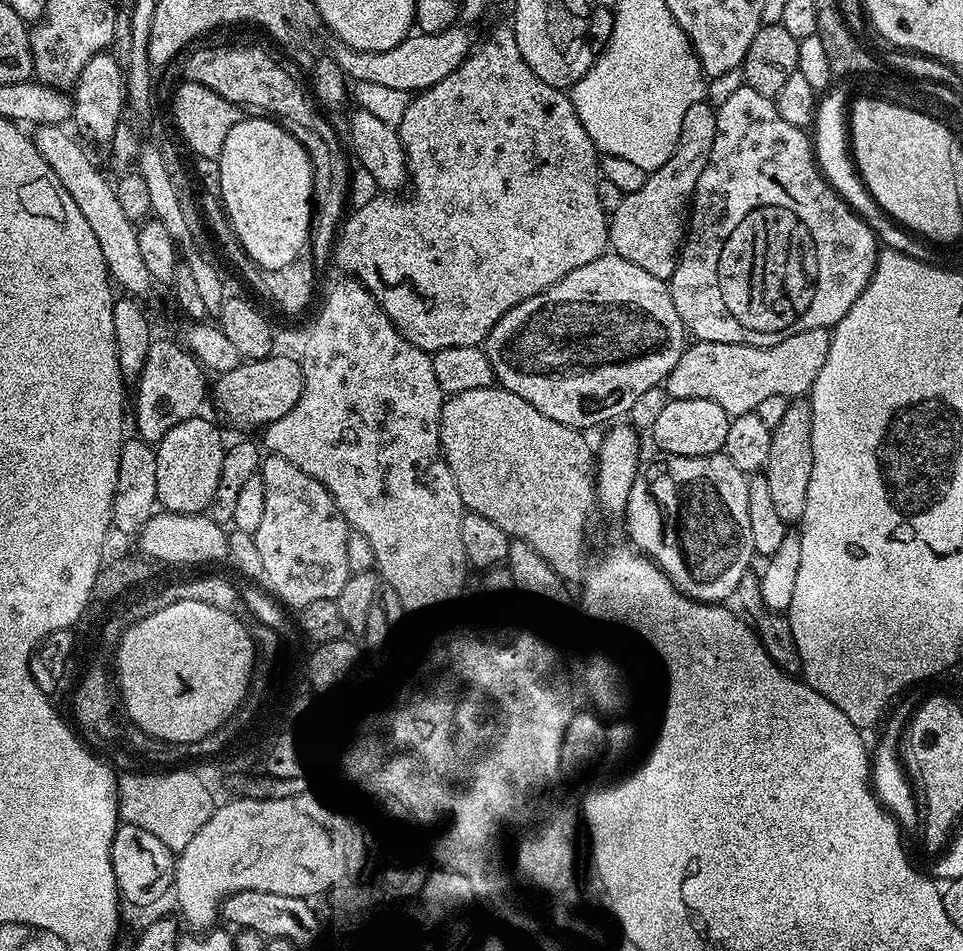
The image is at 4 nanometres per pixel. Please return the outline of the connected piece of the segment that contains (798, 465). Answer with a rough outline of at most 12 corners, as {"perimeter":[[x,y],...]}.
{"perimeter":[[789,401],[764,472],[784,523],[805,515],[812,405]]}

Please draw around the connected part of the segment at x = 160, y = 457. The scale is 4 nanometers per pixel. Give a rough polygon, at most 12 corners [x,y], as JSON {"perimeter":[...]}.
{"perimeter":[[203,415],[155,445],[156,503],[200,514],[222,474],[226,440]]}

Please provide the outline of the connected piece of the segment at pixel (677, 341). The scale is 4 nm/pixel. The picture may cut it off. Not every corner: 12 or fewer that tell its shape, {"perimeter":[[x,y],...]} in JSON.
{"perimeter":[[605,254],[506,310],[499,387],[562,426],[678,366],[671,287]]}

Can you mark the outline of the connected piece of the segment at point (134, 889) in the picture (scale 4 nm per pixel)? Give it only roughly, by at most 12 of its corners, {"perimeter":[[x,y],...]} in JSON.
{"perimeter":[[140,826],[112,839],[116,891],[148,908],[169,891],[174,853]]}

